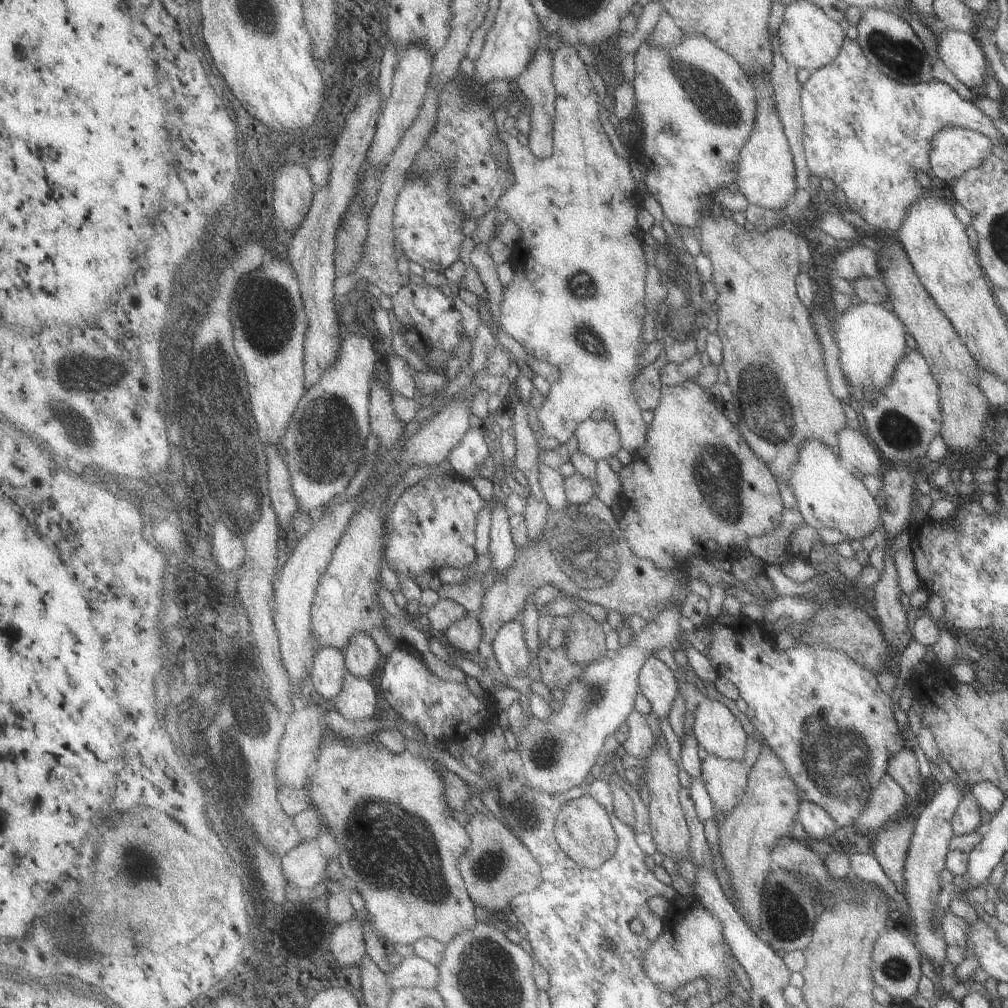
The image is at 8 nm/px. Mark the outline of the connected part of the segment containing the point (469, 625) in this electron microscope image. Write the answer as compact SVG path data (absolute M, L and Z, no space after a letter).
M470 611L445 632L448 642L464 654L475 654L479 650L479 642L483 639L484 628L480 623L480 613Z

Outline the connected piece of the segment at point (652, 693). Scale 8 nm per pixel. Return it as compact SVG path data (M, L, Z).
M651 655L638 676L640 692L649 700L657 718L667 718L679 694L679 682L674 668Z

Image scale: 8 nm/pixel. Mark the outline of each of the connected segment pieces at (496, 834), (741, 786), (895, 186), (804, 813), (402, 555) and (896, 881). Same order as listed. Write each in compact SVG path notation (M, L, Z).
M481 811L477 812L475 816L470 816L467 824L464 826L472 840L472 846L460 858L460 871L464 876L466 887L469 894L475 901L477 906L485 907L500 913L505 906L511 904L512 900L521 893L531 892L535 890L543 880L542 866L540 861L533 856L533 853L521 842L519 838L515 838L509 828L494 818L492 814L482 814Z
M708 755L702 764L702 779L712 796L717 813L725 817L741 804L748 789L749 766L743 761Z
M845 39L843 46L840 48L839 54L831 63L827 63L817 71L810 71L805 83L800 86L800 107L802 110L802 145L804 150L804 157L807 168L810 174L816 177L827 178L835 187L839 188L845 196L850 210L857 212L859 216L866 223L867 229L876 228L882 232L893 234L896 228L901 224L905 218L908 208L917 200L917 197L922 195L922 186L917 182L917 172L925 172L930 174L930 164L928 161L930 144L932 138L936 135L938 130L943 127L961 127L962 129L969 129L973 132L982 134L990 138L993 142L1004 140L1003 136L997 131L995 125L989 120L971 101L963 100L948 84L944 81L929 81L928 83L917 84L901 84L883 74L874 64L871 64L859 48L855 40Z
M805 801L797 811L797 820L808 834L808 842L825 840L838 829L835 821L820 807L820 805Z
M430 476L407 487L386 516L384 558L387 566L411 578L417 578L423 572L437 574L437 570L444 566L465 568L477 563L477 521L479 513L487 505L489 502L483 500L483 496L473 488L470 481L455 476Z
M909 817L882 832L875 833L868 839L868 843L873 847L876 861L899 892L902 892L904 883L902 864L913 827L914 822Z

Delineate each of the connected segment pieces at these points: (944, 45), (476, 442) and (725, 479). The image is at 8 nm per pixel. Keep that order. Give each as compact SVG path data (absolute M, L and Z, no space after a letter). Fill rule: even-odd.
M945 28L935 51L945 68L969 90L985 83L989 74L987 59L972 34Z
M471 426L459 445L455 446L447 458L452 468L466 477L477 476L490 455L490 446L486 440L487 428Z
M695 380L687 381L675 386L661 385L659 404L654 410L653 420L649 424L648 435L643 450L639 450L635 460L623 466L619 472L622 482L622 492L629 506L623 506L622 517L619 518L621 528L624 530L625 538L628 540L632 551L642 559L651 559L659 568L685 571L688 560L693 556L702 557L704 560L713 556L713 553L723 551L729 558L746 556L749 548L749 538L761 537L779 528L785 508L781 490L771 469L753 452L749 443L743 438L742 432L737 424L733 424L727 415L719 410L719 406L705 394L703 387Z

